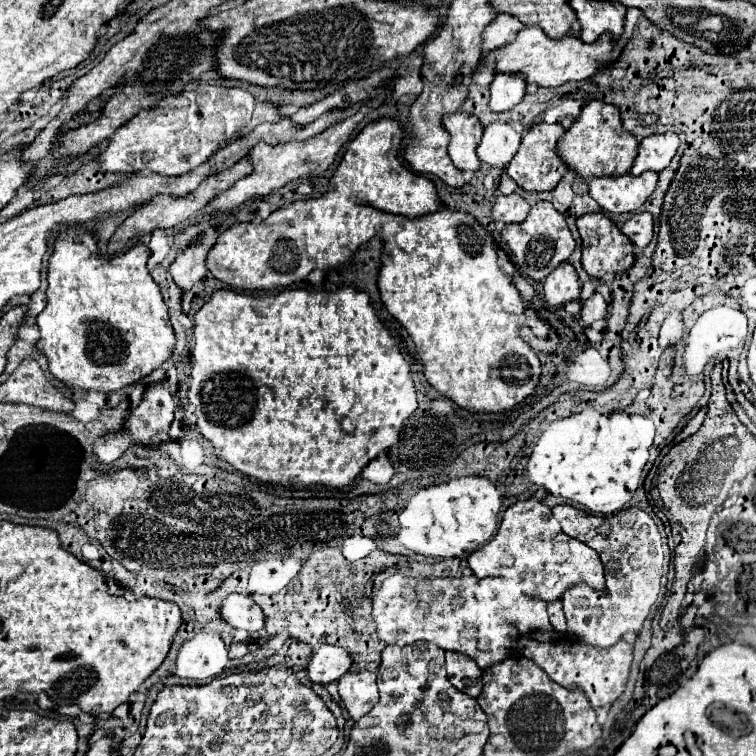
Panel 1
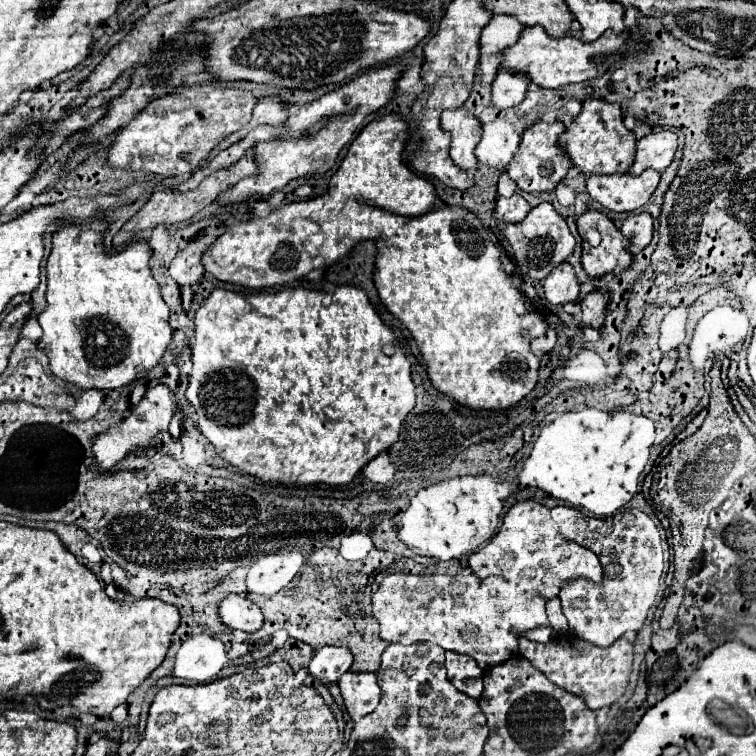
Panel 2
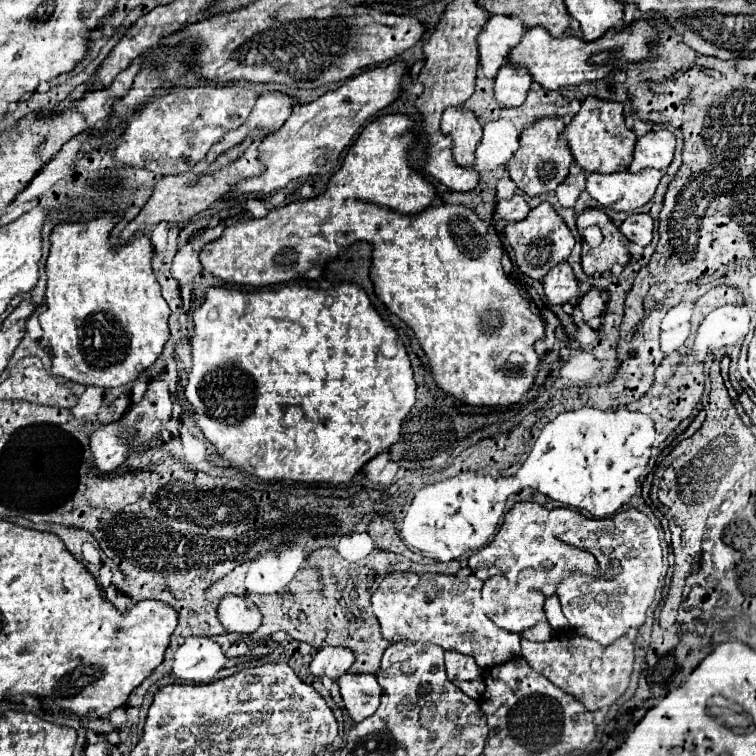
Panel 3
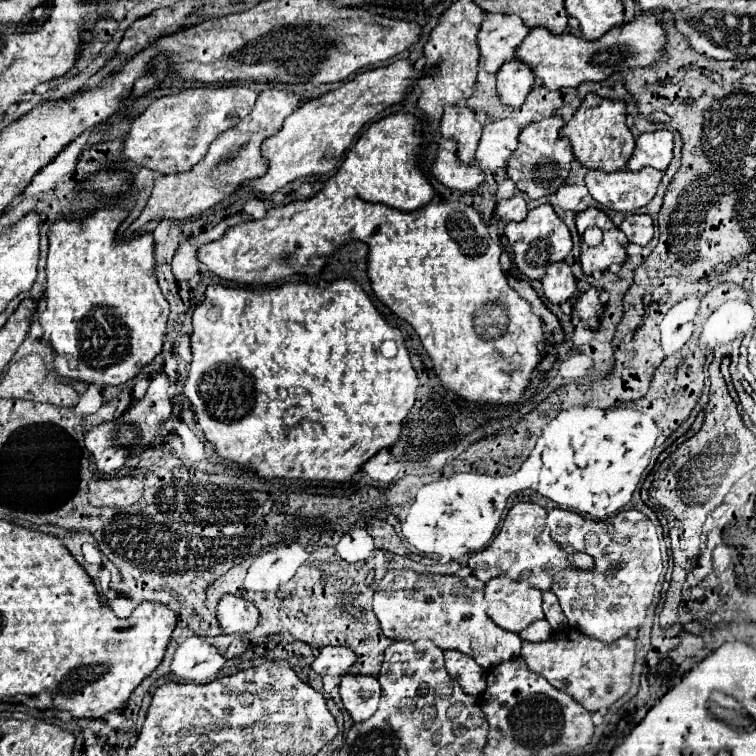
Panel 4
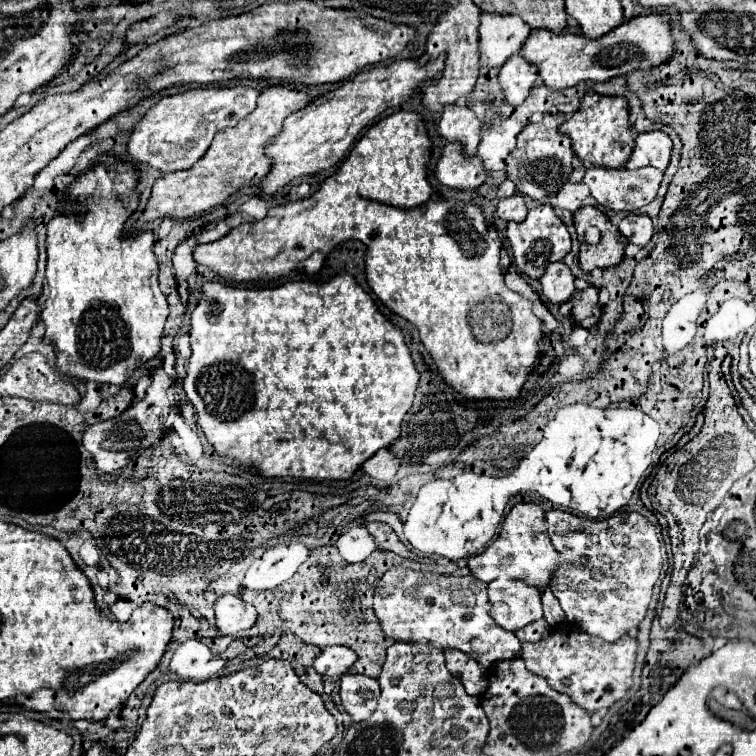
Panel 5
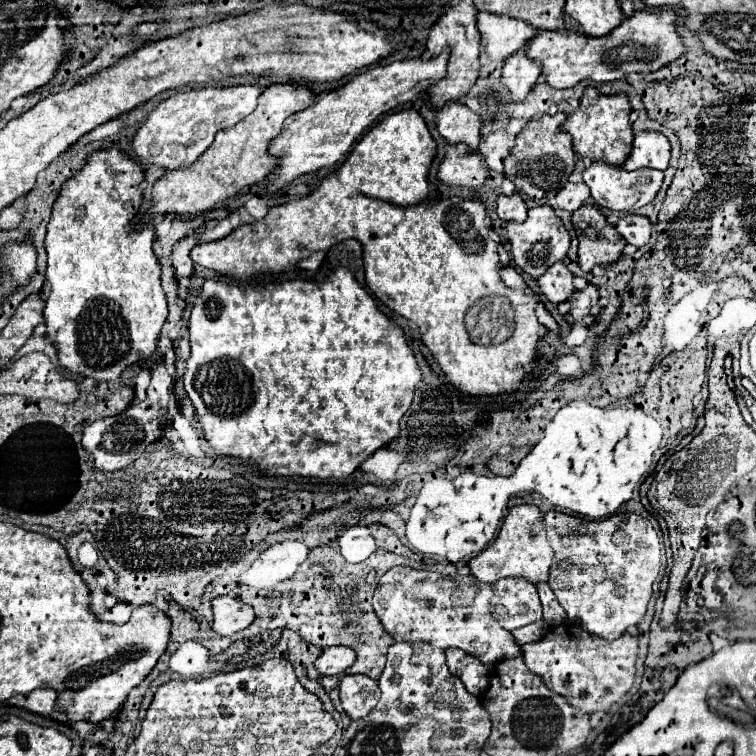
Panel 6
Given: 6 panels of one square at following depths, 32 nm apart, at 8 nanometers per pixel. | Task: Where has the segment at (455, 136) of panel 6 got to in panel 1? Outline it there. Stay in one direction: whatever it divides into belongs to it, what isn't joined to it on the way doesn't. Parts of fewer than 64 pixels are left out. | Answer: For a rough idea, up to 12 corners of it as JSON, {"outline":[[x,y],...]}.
{"outline":[[466,112],[446,114],[448,154],[462,172],[478,172],[484,132]]}

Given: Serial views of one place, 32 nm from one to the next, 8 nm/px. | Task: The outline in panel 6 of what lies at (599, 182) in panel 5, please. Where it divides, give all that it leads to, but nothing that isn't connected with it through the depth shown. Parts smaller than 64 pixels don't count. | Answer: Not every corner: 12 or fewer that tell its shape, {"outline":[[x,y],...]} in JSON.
{"outline":[[604,162],[584,170],[598,206],[634,212],[660,190],[662,172]]}

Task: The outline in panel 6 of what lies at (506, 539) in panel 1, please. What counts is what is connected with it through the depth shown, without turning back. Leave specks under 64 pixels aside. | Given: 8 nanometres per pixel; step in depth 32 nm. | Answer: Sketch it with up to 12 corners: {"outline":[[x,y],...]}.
{"outline":[[510,508],[498,538],[468,562],[482,582],[518,572],[546,582],[554,564],[544,514]]}

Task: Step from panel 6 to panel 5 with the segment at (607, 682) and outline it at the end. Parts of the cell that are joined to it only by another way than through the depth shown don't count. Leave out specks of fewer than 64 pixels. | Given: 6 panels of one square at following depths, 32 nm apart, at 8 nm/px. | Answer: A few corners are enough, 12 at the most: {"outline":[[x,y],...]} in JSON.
{"outline":[[568,624],[524,642],[526,668],[596,712],[630,690],[636,640]]}

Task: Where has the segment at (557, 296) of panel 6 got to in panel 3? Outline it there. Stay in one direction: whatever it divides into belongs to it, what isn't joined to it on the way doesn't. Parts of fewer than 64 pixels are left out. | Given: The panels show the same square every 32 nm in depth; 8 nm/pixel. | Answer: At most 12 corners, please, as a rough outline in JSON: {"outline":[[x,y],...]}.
{"outline":[[568,262],[556,264],[542,286],[550,304],[574,304],[578,280]]}

